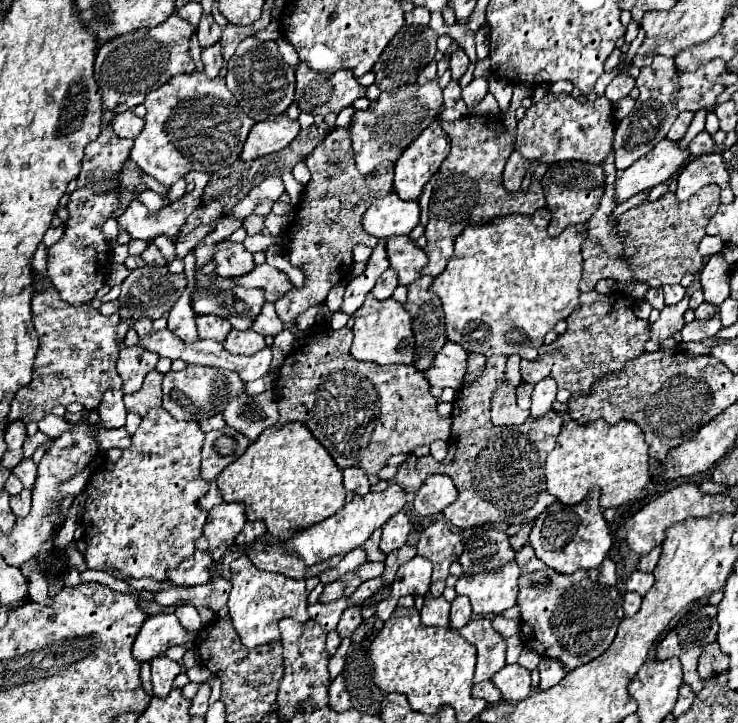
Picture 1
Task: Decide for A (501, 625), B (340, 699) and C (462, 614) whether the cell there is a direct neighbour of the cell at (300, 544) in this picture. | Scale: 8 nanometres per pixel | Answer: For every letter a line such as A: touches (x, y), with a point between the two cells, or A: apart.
A: apart
B: apart
C: apart

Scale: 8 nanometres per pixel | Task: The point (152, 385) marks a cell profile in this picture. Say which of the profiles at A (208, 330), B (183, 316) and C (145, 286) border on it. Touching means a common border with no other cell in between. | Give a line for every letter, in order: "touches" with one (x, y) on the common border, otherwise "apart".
A: apart
B: apart
C: apart

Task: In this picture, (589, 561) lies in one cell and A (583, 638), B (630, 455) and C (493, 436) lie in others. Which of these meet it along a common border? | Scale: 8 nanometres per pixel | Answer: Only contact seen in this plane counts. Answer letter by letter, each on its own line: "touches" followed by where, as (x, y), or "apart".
A: touches (552, 567)
B: touches (584, 497)
C: touches (545, 508)

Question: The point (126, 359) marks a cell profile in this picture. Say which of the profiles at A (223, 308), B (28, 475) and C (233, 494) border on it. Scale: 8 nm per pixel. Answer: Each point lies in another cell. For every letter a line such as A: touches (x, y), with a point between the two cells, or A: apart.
A: apart
B: apart
C: apart

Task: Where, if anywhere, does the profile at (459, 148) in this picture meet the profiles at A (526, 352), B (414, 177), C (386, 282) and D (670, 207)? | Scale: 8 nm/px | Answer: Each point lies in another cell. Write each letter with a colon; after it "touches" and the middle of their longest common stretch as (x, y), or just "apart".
A: touches (481, 224)
B: touches (448, 147)
C: apart
D: apart

